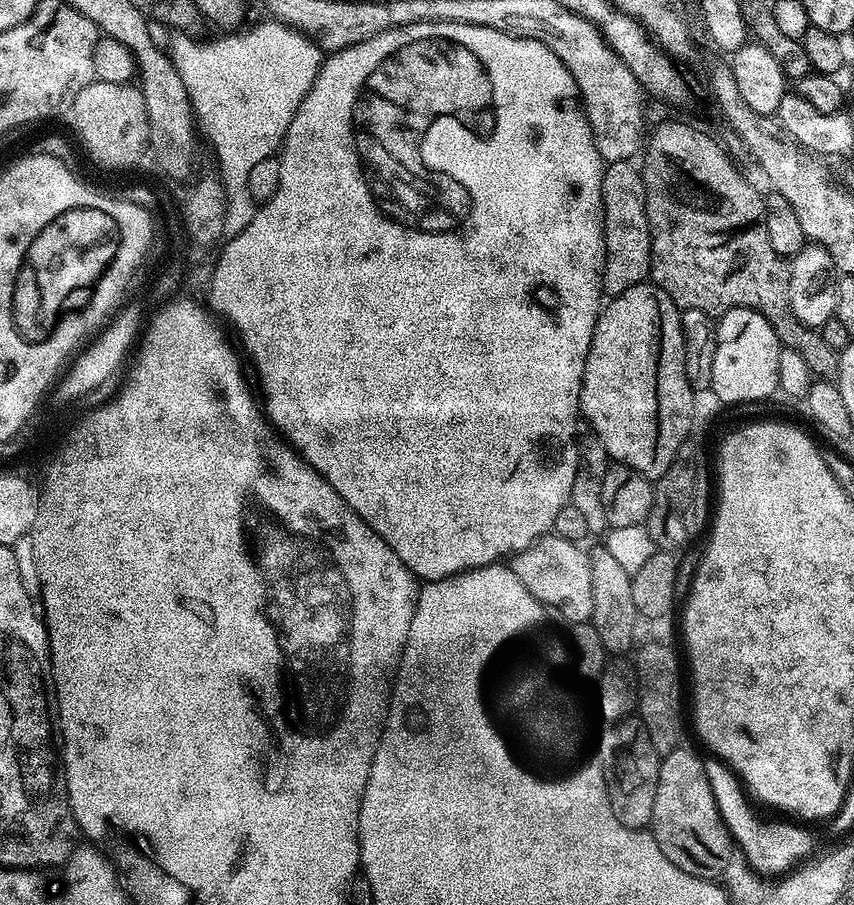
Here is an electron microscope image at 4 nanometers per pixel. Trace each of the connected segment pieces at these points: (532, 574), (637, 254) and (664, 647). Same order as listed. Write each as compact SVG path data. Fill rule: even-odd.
M549 534L541 536L529 548L516 553L510 560L511 570L514 574L518 574L522 586L526 586L526 590L530 590L530 594L534 594L534 598L551 609L552 612L554 610L558 615L565 616L569 625L591 621L594 610L594 574L590 574L590 555L580 548L583 547L577 541Z
M632 160L608 164L602 174L604 207L604 270L602 288L609 297L649 279L652 270L652 235L646 218L644 173Z
M648 640L642 644L634 652L638 719L646 726L646 734L650 734L650 742L654 742L656 752L673 752L675 748L681 747L680 735L684 732L684 720L686 724L686 704L685 701L684 704L680 701L680 660L676 657L675 650L660 640Z

